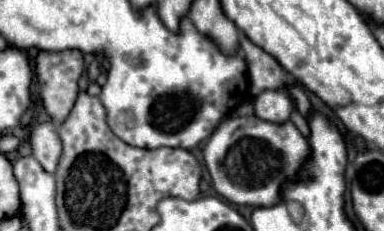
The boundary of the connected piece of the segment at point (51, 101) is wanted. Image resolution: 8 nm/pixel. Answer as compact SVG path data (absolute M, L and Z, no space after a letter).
M79 50L39 52L35 74L47 114L55 124L65 122L77 100L77 82L83 74L83 54Z

